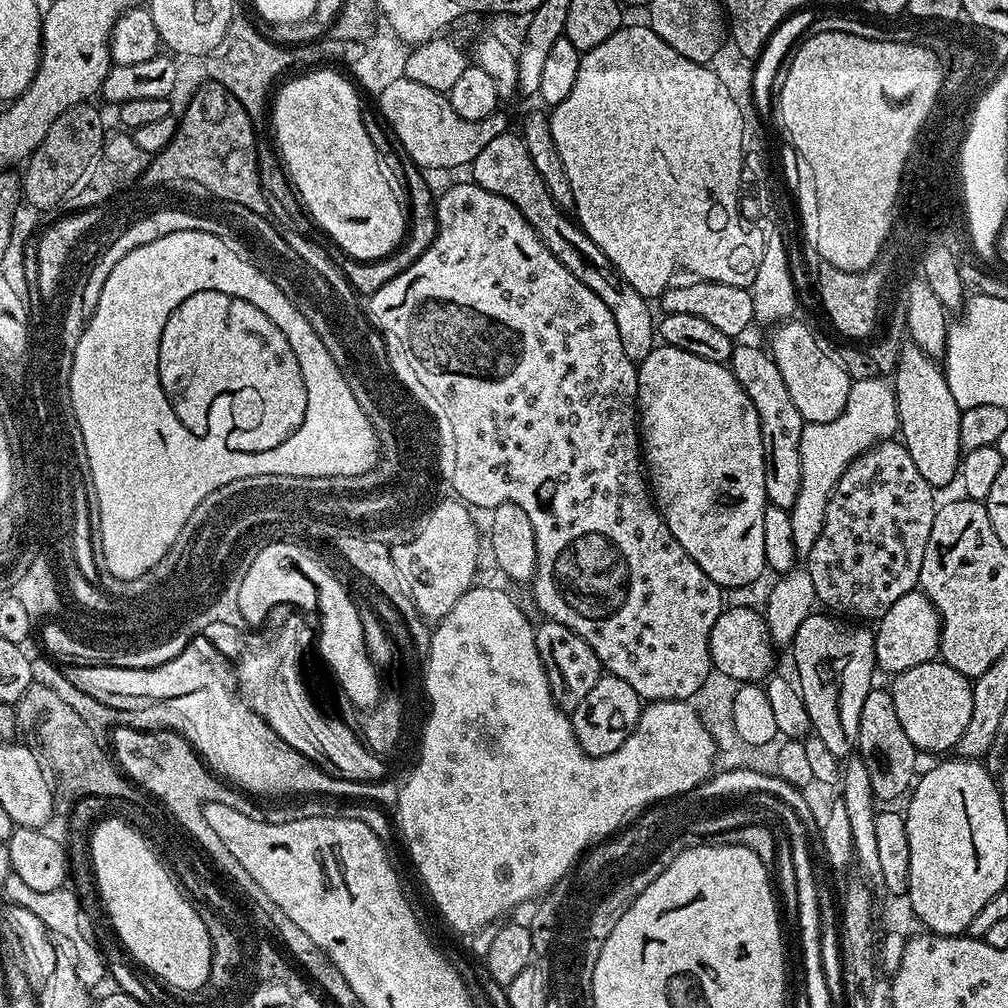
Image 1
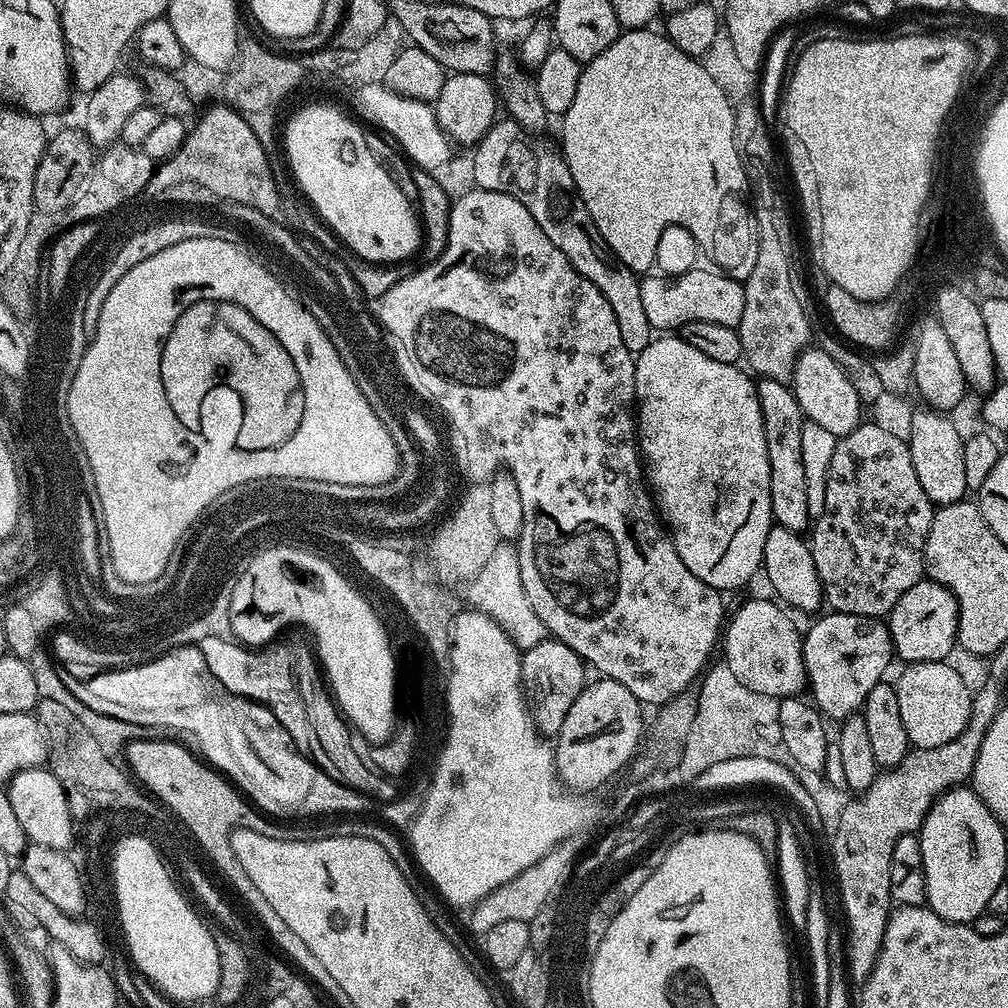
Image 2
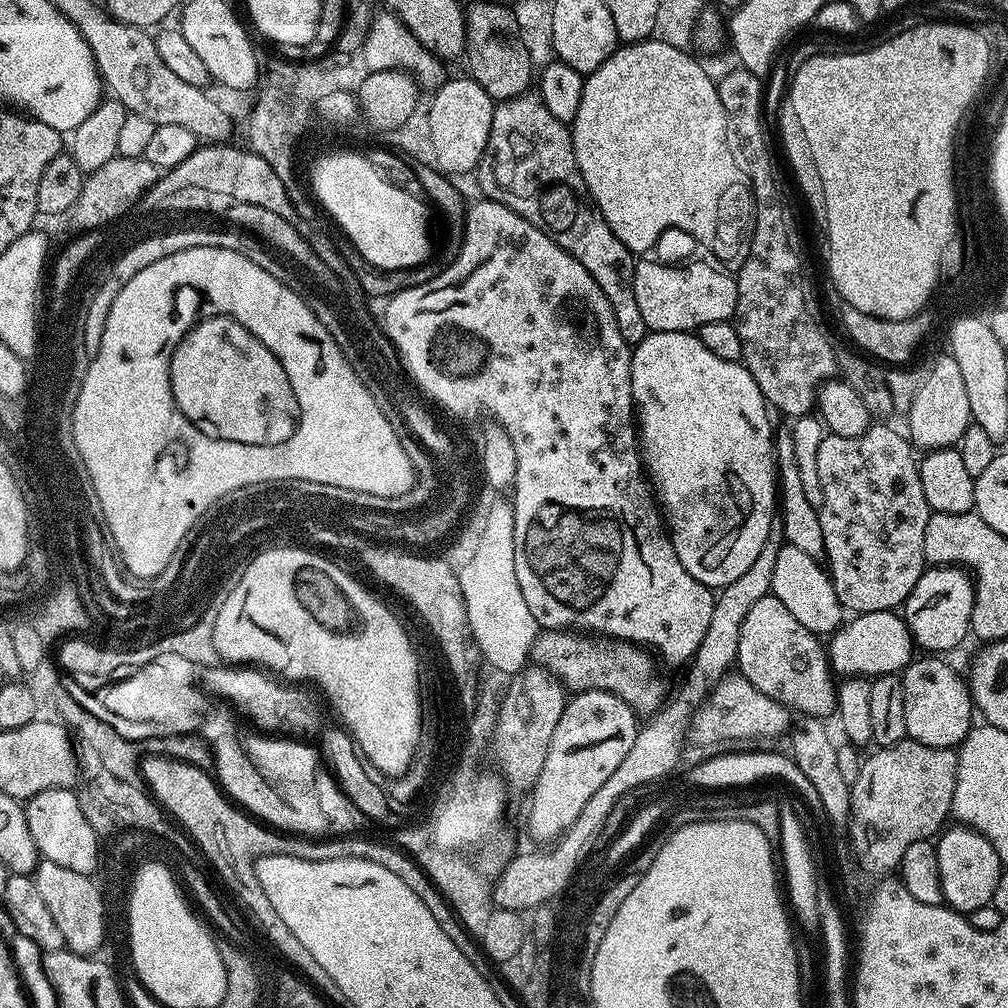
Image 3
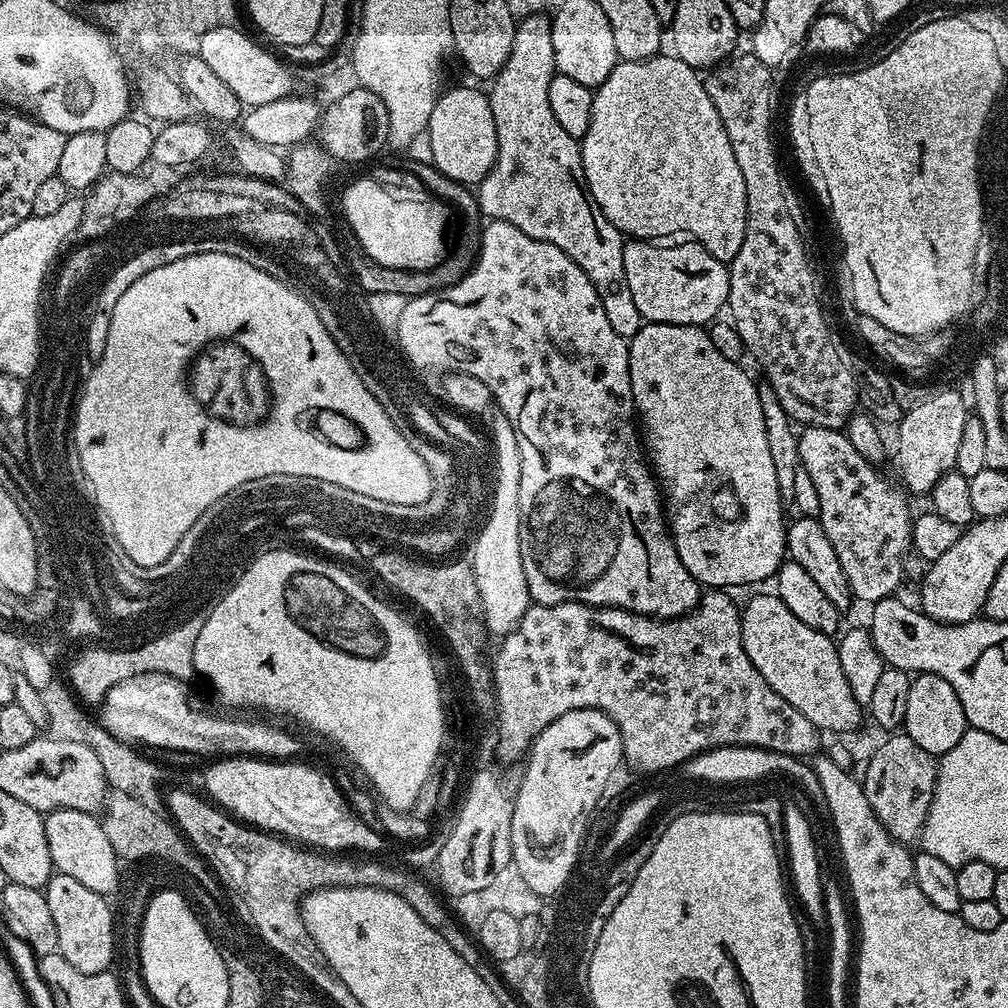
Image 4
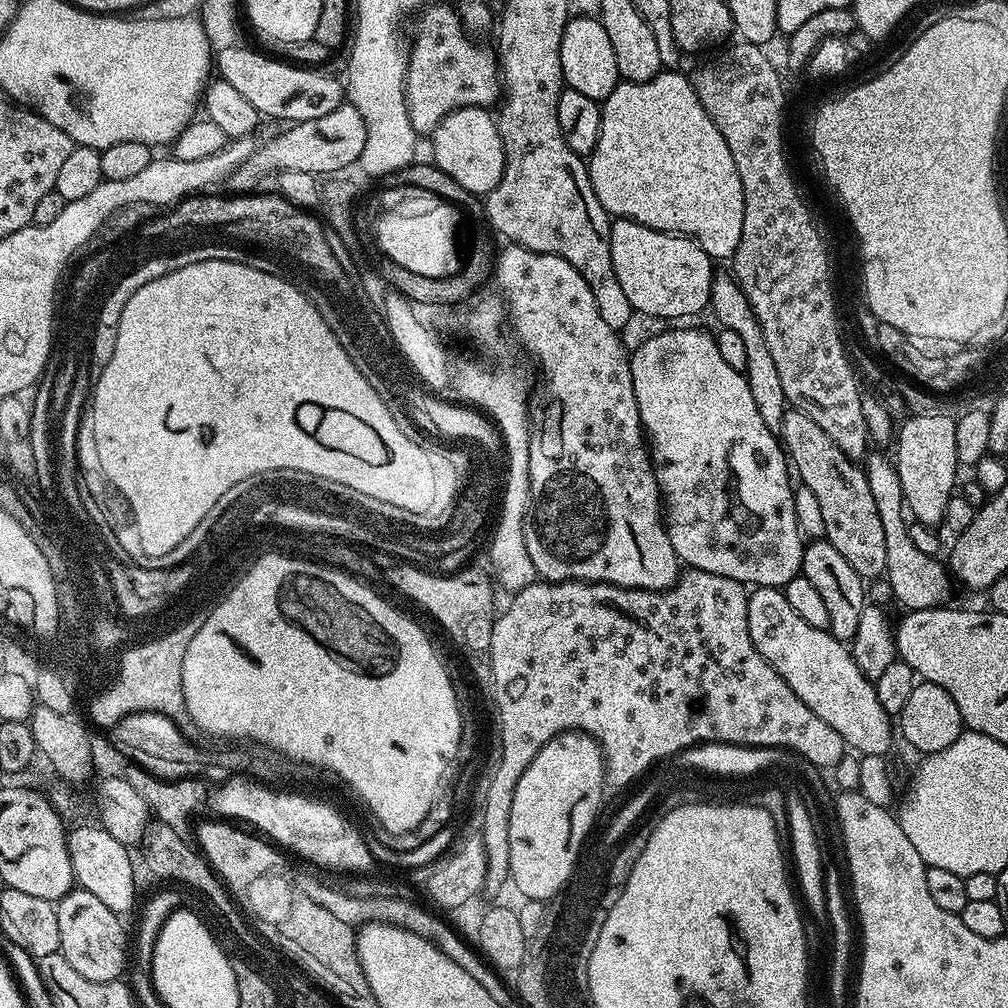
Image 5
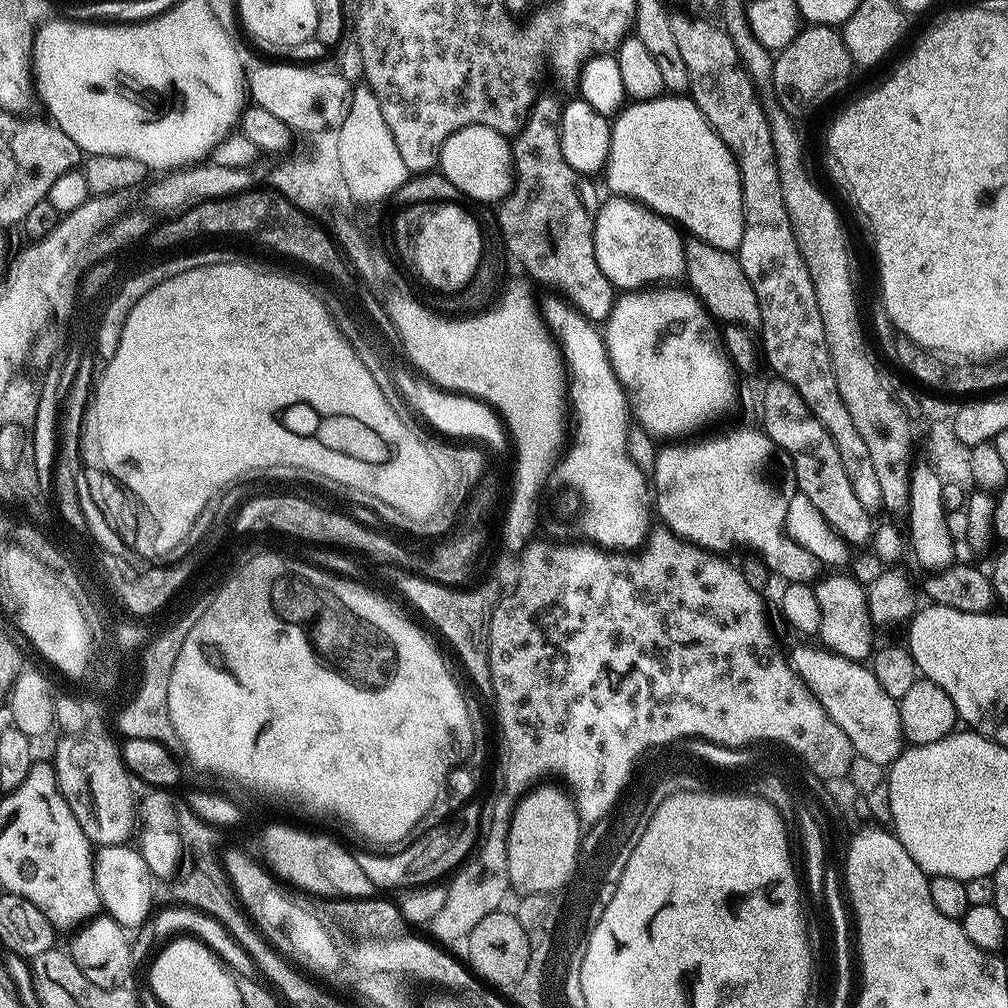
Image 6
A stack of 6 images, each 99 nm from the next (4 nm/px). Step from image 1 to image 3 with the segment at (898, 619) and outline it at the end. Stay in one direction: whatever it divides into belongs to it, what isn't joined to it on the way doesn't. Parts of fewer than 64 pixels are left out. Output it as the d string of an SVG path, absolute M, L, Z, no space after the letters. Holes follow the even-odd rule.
M928 566L924 573L914 582L914 590L905 598L902 605L902 615L906 626L912 635L913 645L917 649L925 648L928 654L948 654L952 652L964 639L969 639L972 631L972 615L974 614L975 583L965 569L959 566Z

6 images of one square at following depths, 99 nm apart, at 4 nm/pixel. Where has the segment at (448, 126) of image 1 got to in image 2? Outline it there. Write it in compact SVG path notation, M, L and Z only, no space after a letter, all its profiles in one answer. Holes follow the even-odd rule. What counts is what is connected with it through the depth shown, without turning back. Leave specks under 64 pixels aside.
M382 82L364 83L354 91L353 113L363 123L368 122L392 136L410 156L411 163L417 167L432 171L454 154L450 138L437 122L435 109L431 105L418 99L406 98Z

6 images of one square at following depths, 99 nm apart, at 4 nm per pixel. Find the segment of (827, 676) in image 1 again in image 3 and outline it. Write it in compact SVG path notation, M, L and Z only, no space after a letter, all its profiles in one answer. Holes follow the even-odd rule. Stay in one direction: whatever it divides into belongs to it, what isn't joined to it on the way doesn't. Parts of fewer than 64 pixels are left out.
M886 610L853 615L847 623L832 633L827 641L826 651L833 673L840 678L875 678L900 674L914 659L912 635L903 615Z

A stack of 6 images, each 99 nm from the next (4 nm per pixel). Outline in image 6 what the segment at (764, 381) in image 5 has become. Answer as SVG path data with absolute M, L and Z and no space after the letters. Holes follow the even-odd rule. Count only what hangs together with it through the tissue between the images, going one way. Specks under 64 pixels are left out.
M692 238L685 243L684 262L686 280L689 280L694 288L693 293L713 319L749 330L760 328L761 310L757 296L754 294L753 286L745 278L744 272L738 267L735 255L722 252L719 248L714 248L702 240Z

